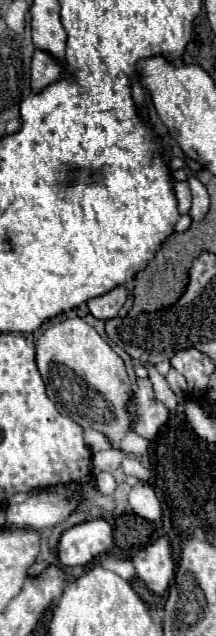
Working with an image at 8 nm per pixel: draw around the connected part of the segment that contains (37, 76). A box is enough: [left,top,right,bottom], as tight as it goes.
[31,51,61,91]

